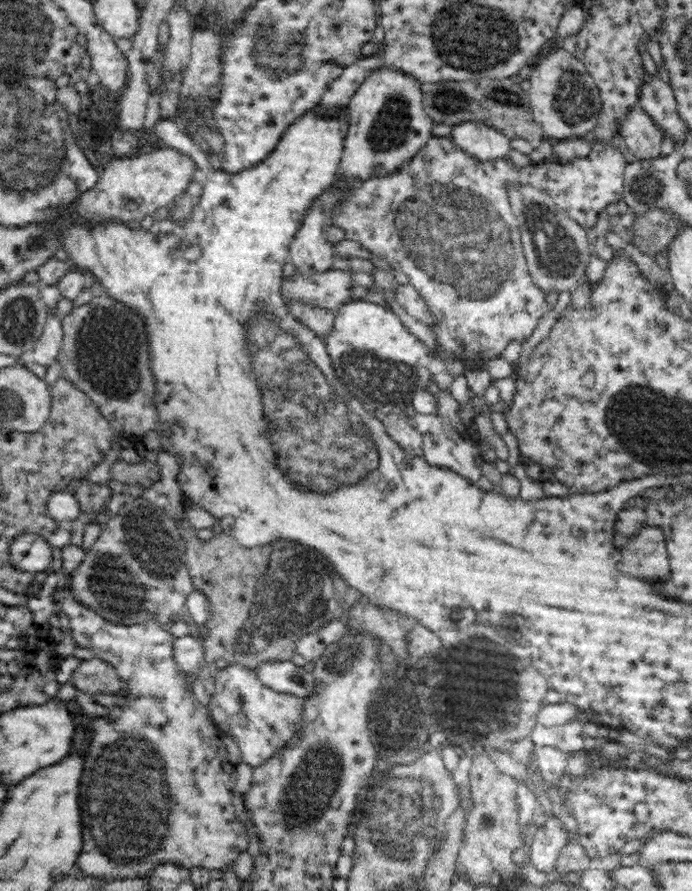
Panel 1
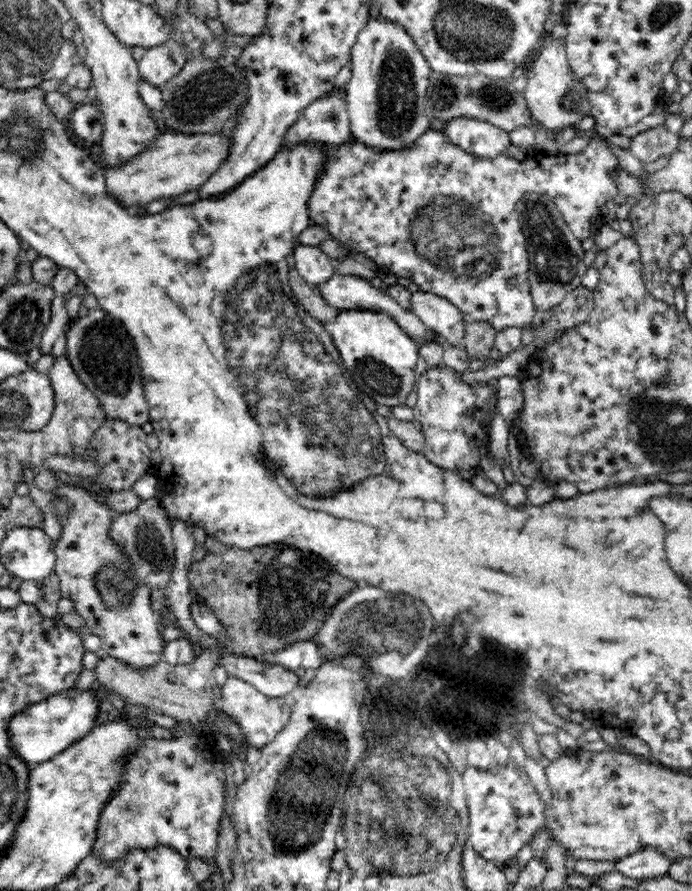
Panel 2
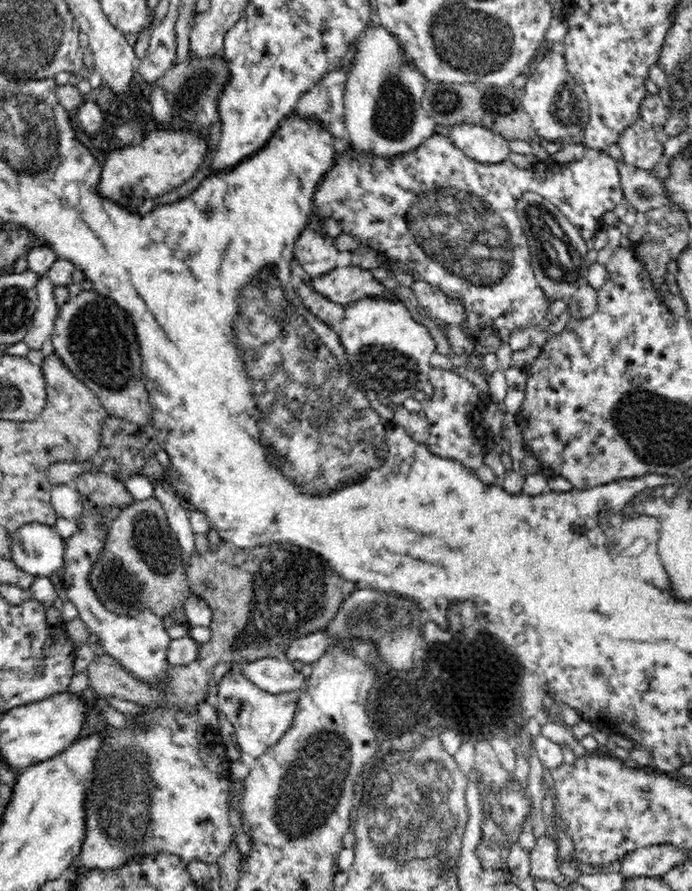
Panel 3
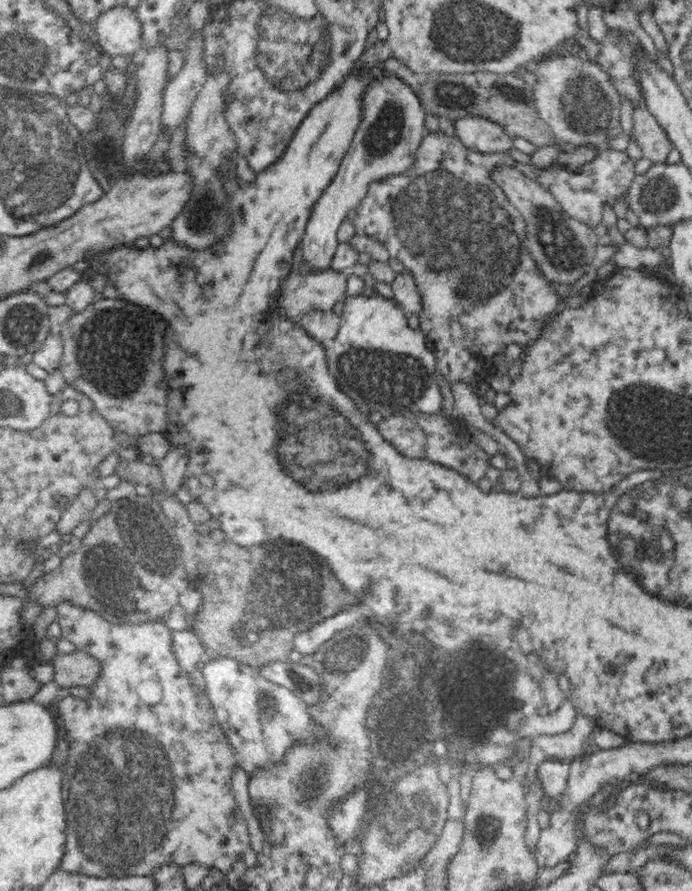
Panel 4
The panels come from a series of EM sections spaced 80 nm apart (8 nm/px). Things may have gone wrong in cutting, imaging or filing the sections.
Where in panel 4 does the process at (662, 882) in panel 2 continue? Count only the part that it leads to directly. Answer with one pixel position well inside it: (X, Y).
(629, 886)

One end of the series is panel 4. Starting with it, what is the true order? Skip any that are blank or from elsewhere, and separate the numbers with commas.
4, 1, 3, 2

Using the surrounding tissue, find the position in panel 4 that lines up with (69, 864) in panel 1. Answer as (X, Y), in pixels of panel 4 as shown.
(60, 862)

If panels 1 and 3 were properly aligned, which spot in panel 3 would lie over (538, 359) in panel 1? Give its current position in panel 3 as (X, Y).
(545, 355)

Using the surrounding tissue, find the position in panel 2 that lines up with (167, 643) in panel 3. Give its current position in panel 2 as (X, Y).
(166, 644)

